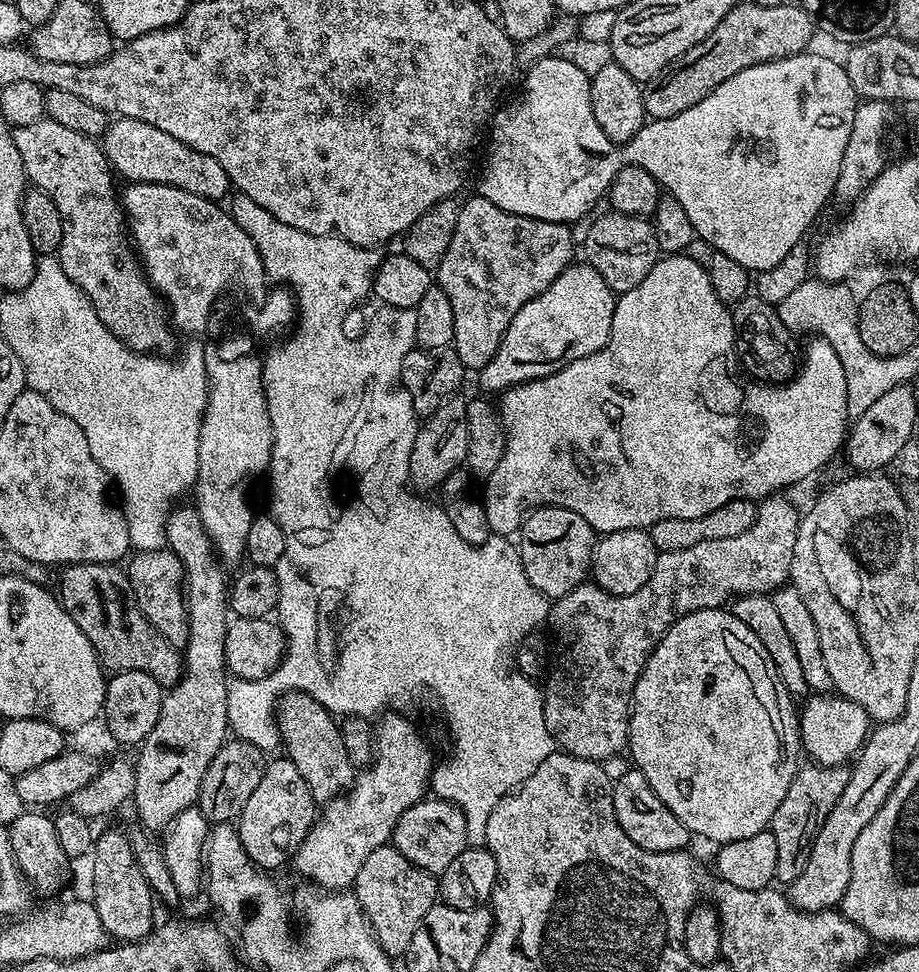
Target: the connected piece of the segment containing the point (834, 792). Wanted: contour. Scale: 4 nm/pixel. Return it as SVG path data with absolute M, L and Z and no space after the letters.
M815 762L805 763L796 769L796 776L790 782L790 790L786 790L786 798L782 798L778 810L774 810L770 825L774 842L778 845L776 880L782 882L781 885L792 884L794 878L802 874L802 866L806 866L806 858L810 858L812 839L846 790L849 773L849 769L844 766L825 766Z

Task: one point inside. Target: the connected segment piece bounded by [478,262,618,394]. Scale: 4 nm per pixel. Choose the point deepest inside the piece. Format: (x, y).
(572, 319)

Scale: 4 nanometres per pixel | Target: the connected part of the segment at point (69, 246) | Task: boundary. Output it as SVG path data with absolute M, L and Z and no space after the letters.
M47 118L30 122L30 126L25 128L12 128L12 137L14 146L18 146L18 154L22 154L25 177L35 187L46 192L58 206L58 214L62 214L62 242L58 259L62 270L66 270L66 278L73 280L86 294L86 298L90 298L98 318L102 318L104 325L127 348L149 354L175 353L172 351L176 348L177 333L167 323L160 324L159 306L148 301L148 277L142 271L140 257L130 243L124 210L118 203L118 188L116 192L116 184L112 181L114 172L103 147L93 137Z

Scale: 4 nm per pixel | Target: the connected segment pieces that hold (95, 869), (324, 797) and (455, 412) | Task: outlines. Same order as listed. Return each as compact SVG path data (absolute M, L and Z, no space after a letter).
M104 832L101 836L99 833L90 853L91 860L93 888L90 900L95 904L98 918L102 918L102 926L109 937L116 942L145 940L154 927L154 893L138 866L138 858L134 858L131 839L120 832Z
M296 691L285 692L280 697L274 715L280 726L283 751L288 751L285 752L287 759L292 760L294 766L298 766L298 774L306 778L306 786L310 786L317 802L335 800L352 787L354 769L342 742L337 717L326 711L313 696Z
M460 398L448 400L434 414L430 414L417 427L414 438L414 450L410 454L410 470L408 471L409 483L417 493L425 493L426 490L437 489L442 486L452 472L457 471L468 458L468 441L470 439L470 424L468 428L468 408L460 401Z

